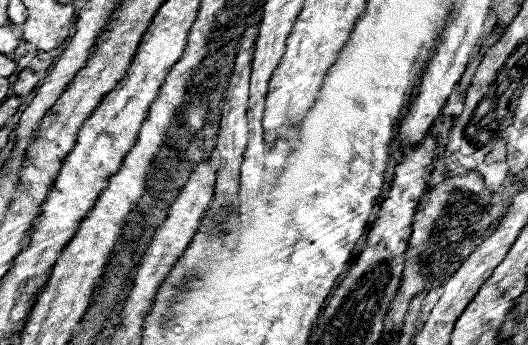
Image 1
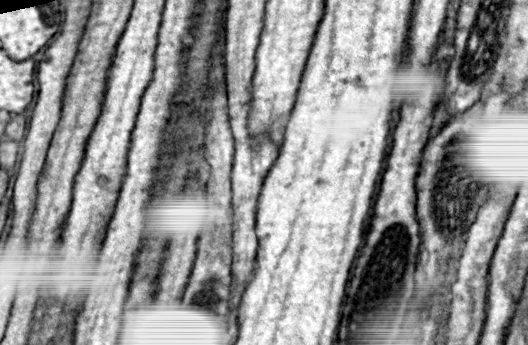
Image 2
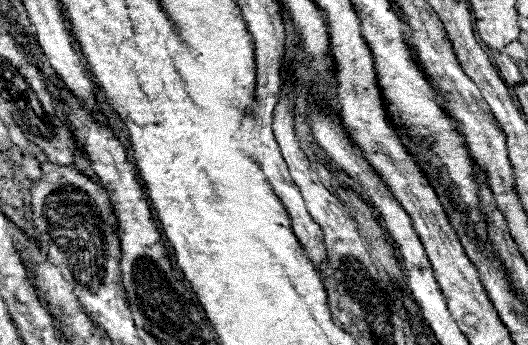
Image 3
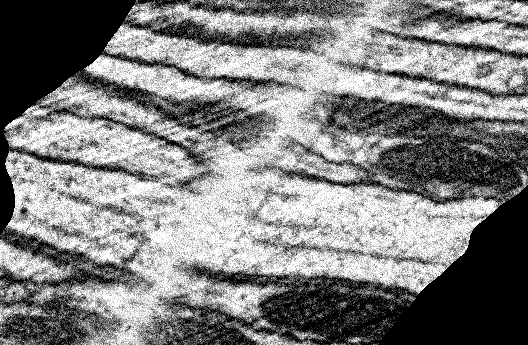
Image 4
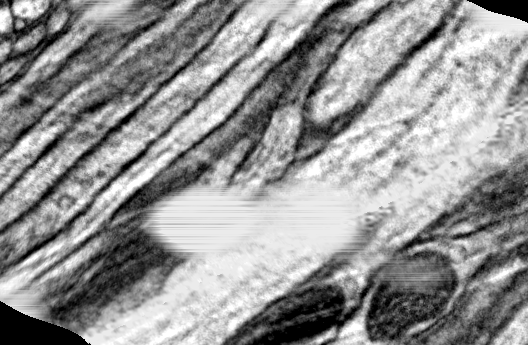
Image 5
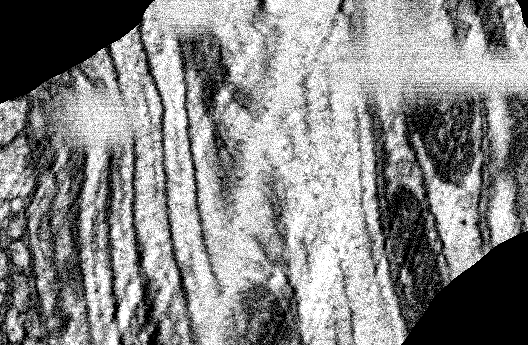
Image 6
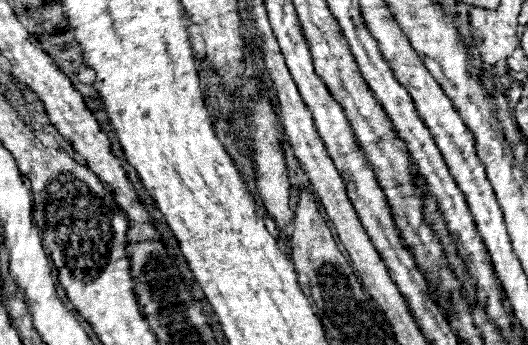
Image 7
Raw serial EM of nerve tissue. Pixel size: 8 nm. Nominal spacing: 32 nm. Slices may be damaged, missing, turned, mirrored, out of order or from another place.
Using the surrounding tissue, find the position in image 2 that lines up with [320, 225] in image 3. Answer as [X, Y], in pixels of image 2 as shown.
[231, 238]

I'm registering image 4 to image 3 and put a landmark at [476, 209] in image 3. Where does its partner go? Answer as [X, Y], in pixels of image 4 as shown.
[436, 10]

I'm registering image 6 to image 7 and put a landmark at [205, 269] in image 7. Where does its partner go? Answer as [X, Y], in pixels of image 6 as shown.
[371, 238]

